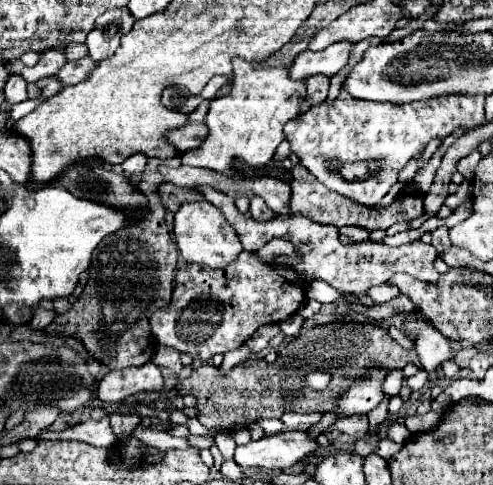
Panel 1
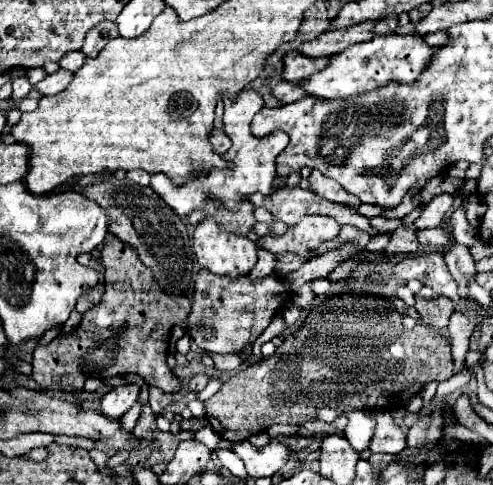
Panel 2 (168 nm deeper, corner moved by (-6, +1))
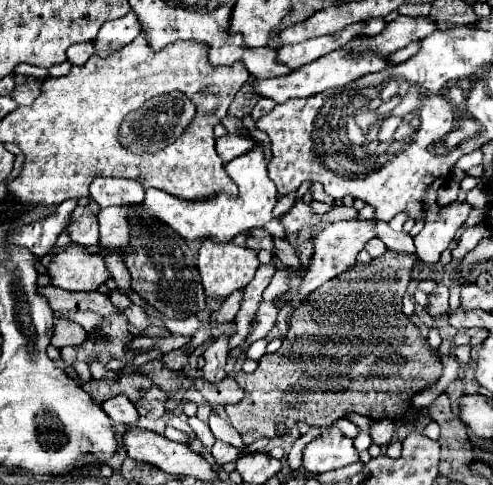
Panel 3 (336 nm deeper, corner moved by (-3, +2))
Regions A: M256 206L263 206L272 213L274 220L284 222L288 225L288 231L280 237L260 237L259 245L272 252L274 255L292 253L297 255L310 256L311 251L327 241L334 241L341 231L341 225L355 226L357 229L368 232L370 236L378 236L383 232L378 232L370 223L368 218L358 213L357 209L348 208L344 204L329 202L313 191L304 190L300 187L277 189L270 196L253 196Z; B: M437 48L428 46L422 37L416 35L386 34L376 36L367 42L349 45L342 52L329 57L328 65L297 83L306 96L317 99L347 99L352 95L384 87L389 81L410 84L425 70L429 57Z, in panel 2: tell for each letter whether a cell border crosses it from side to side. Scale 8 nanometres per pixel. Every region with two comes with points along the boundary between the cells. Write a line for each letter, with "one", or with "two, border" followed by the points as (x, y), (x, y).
A: two, border (341, 224), (326, 215), (309, 214), (298, 223), (289, 227)
B: one

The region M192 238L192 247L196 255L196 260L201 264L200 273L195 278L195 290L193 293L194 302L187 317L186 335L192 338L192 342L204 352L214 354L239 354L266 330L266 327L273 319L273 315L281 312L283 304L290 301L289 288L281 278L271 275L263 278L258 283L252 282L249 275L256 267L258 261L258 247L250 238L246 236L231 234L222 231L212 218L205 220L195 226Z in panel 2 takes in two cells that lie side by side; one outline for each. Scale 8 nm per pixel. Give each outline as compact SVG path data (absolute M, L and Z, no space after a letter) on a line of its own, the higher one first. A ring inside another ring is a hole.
M212 218L205 220L195 226L192 238L192 247L196 255L196 260L215 276L225 276L227 279L241 279L246 275L251 275L251 270L256 267L258 261L258 247L250 238L246 236L231 234L222 231Z
M201 267L200 273L195 278L195 290L193 293L194 302L187 317L186 335L192 338L192 342L204 352L214 354L239 354L266 330L266 327L273 319L273 315L281 312L283 304L290 301L289 288L281 278L271 275L263 278L258 283L252 282L249 275L241 279L227 279L225 276L215 276Z

